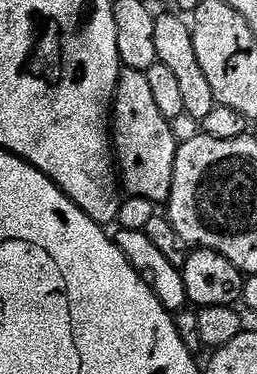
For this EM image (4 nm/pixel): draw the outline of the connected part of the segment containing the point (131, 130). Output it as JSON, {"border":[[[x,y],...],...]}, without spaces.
{"border":[[[123,67],[116,85],[116,98],[112,102],[110,129],[118,178],[129,195],[142,196],[157,204],[167,203],[174,184],[174,160],[178,145],[172,126],[170,119],[162,116],[158,109],[147,73]]]}

